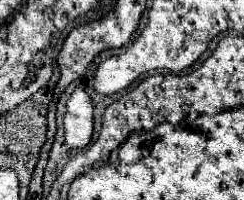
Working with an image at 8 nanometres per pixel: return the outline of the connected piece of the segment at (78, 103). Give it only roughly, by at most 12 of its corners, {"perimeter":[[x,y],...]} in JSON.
{"perimeter":[[82,85],[66,103],[66,145],[92,139],[94,105]]}

